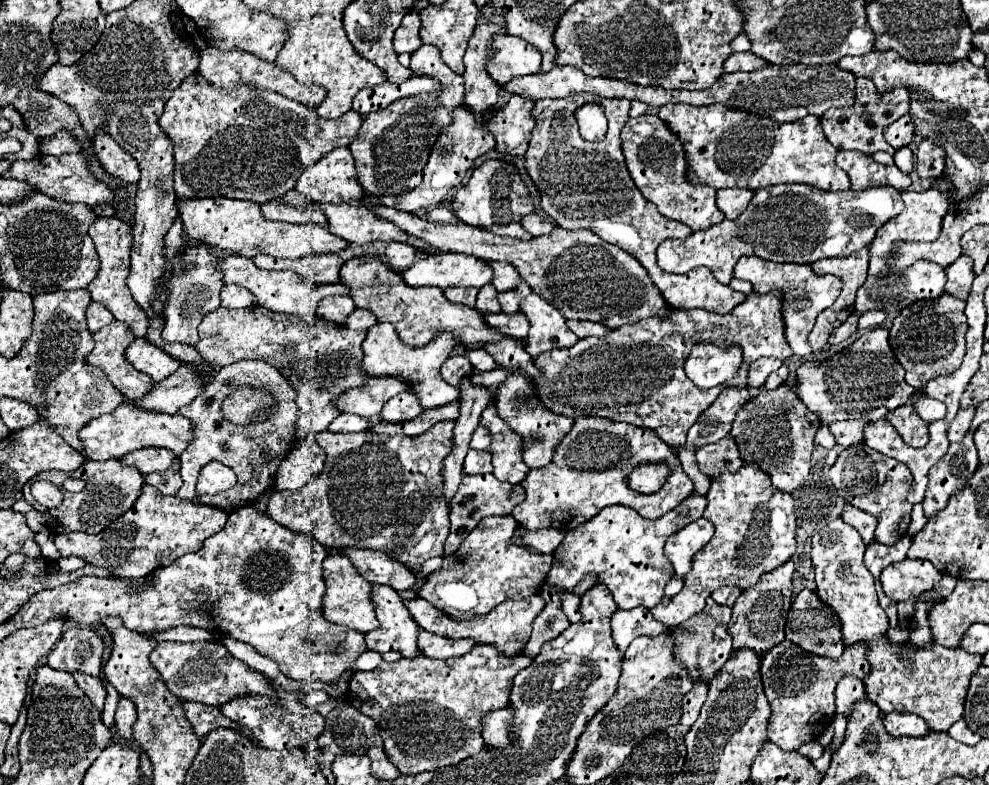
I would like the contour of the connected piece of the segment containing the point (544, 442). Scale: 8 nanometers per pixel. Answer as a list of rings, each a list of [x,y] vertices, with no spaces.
[[[511,376],[511,380],[503,382],[503,388],[499,388],[499,400],[495,400],[495,408],[501,416],[501,420],[505,424],[509,424],[509,428],[517,434],[523,436],[527,448],[525,448],[525,464],[529,464],[529,468],[541,468],[547,466],[553,458],[553,452],[557,448],[557,444],[567,436],[567,432],[571,430],[573,422],[571,418],[565,416],[555,416],[553,412],[547,412],[547,408],[543,408],[541,400],[535,400],[535,394],[531,392],[531,384],[527,384],[527,380],[523,380],[523,376]]]

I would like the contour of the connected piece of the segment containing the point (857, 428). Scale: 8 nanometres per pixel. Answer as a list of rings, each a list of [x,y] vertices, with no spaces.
[[[851,420],[851,422],[835,422],[829,426],[831,434],[835,436],[835,442],[843,448],[849,448],[853,444],[863,442],[863,428],[867,422],[863,420]]]

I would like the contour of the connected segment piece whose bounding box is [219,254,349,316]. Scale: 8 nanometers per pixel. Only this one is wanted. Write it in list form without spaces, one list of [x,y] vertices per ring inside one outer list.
[[[227,256],[219,268],[225,272],[223,282],[225,284],[237,284],[247,288],[255,302],[271,312],[283,312],[283,314],[293,314],[293,316],[315,316],[317,312],[317,304],[327,298],[327,296],[349,296],[349,288],[345,288],[343,284],[335,282],[335,284],[317,284],[311,282],[291,270],[283,270],[283,272],[275,272],[275,270],[259,270],[251,258],[243,258],[243,256]]]

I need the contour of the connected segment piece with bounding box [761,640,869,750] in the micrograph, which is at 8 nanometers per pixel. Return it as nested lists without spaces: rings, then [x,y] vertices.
[[[789,640],[767,652],[767,656],[761,658],[761,678],[771,704],[771,718],[767,724],[769,740],[783,750],[797,750],[801,744],[817,740],[835,718],[835,684],[843,676],[857,676],[863,680],[867,672],[869,666],[863,656],[863,644],[845,648],[837,660],[803,652]]]

